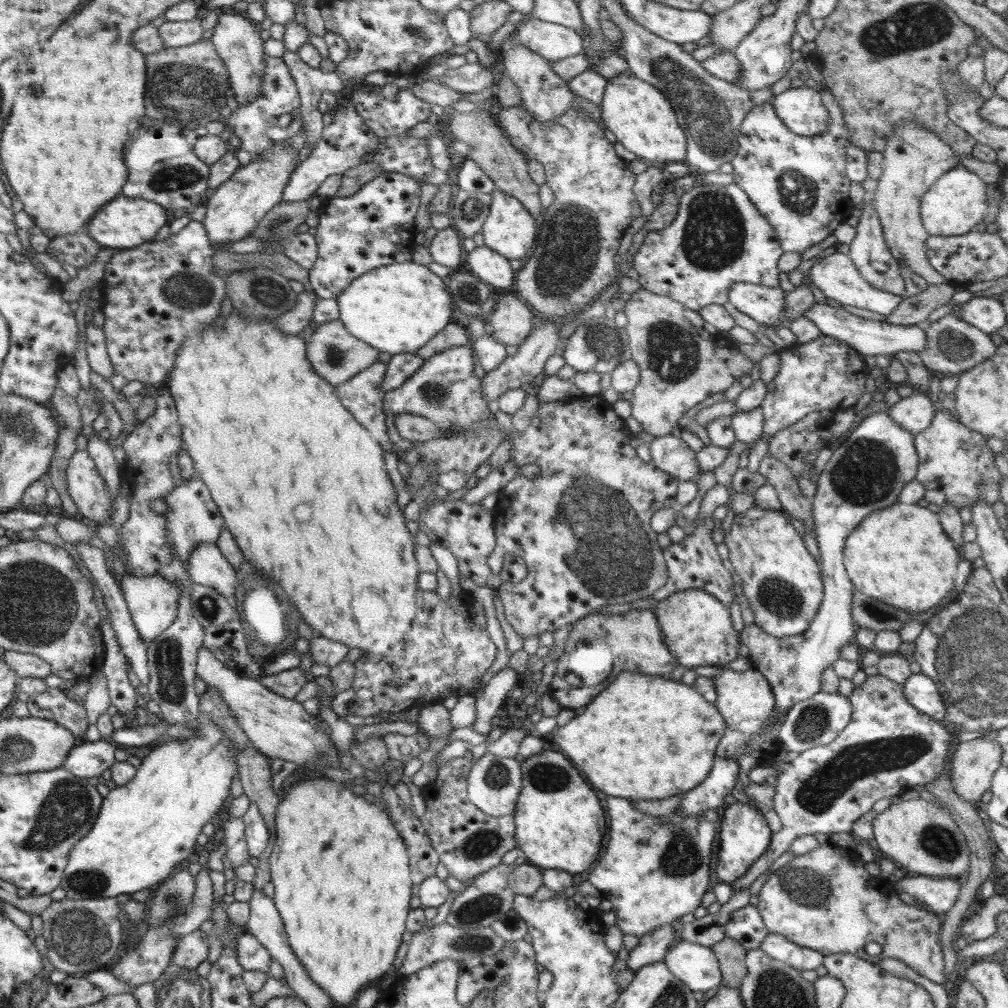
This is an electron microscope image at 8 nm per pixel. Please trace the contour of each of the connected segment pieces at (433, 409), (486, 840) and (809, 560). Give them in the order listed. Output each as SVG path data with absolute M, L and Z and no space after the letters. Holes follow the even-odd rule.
M470 345L452 346L424 360L419 370L409 376L404 384L384 395L384 420L386 432L392 440L397 454L402 455L410 450L420 454L423 470L430 477L438 477L444 472L456 470L471 476L502 442L506 431L498 425L494 414L488 409L484 399L481 380L474 373L473 356ZM400 413L422 415L446 423L446 436L434 438L429 444L414 444L404 440L396 430L394 417ZM476 428L481 430L475 430Z
M464 757L452 758L437 770L434 781L421 787L426 811L421 817L427 836L454 878L470 882L478 875L501 863L501 858L517 846L513 815L488 816L478 810L468 798L467 776L473 765Z
M765 511L759 520L734 518L723 542L728 546L732 573L740 584L750 607L754 611L755 623L764 632L778 638L798 635L810 626L823 601L823 583L819 564L808 552L802 536L786 521L780 511Z

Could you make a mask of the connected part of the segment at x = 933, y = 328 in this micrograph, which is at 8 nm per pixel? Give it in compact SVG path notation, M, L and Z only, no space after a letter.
M956 314L945 315L934 322L926 320L921 325L927 339L926 348L920 351L919 357L928 371L935 370L947 375L959 375L996 354L997 347L991 335L973 327Z

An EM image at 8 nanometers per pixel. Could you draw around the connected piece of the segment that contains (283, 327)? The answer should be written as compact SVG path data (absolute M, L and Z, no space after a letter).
M306 290L297 294L294 308L276 317L273 320L274 328L283 336L297 336L306 326L313 324L316 297L318 296L314 292Z

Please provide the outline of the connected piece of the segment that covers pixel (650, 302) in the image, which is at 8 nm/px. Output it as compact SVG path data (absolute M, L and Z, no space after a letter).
M641 287L626 301L624 312L628 320L624 331L628 335L632 360L640 369L640 380L631 391L633 394L630 399L632 416L642 424L643 430L652 436L661 437L674 434L673 430L680 427L678 420L684 416L687 410L694 408L696 404L700 404L711 394L726 391L735 380L742 381L752 371L754 365L752 360L748 360L735 345L732 348L722 348L716 342L714 335L704 329L704 320L700 314L686 308L684 304L680 304L676 300L658 296Z

